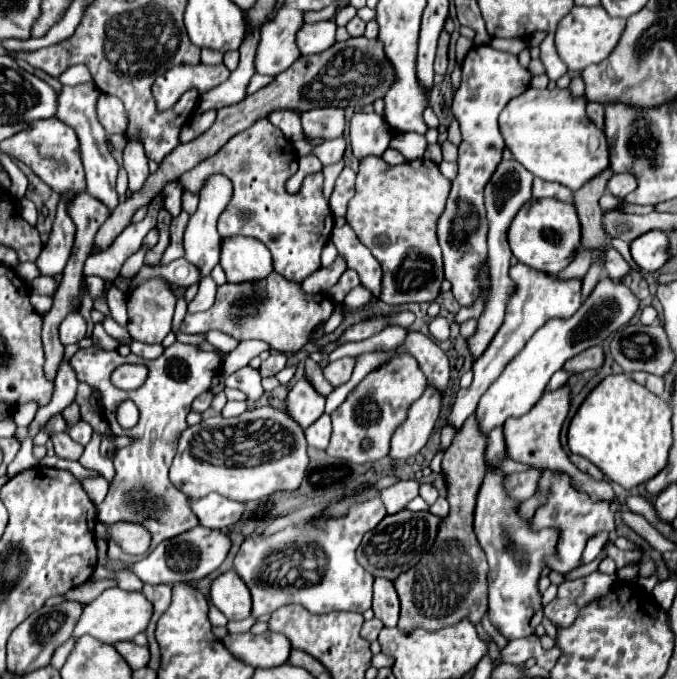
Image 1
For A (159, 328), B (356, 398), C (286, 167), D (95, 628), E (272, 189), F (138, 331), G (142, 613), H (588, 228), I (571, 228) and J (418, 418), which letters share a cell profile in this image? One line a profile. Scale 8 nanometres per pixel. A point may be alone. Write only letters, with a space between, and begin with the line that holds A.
A F
B
C E
D G
H
I
J

